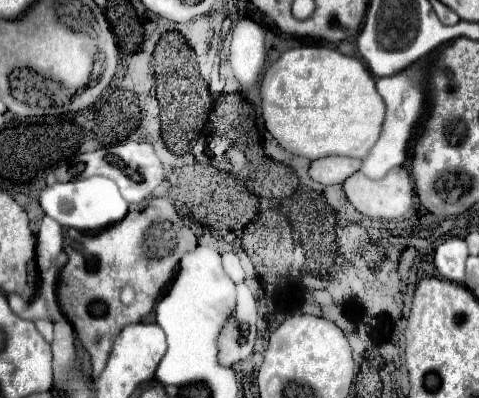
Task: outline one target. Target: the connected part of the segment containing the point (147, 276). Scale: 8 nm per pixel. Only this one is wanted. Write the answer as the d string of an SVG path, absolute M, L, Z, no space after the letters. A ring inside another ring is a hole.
M152 198L142 212L128 212L122 222L116 222L96 234L70 228L66 230L66 236L68 244L64 250L68 254L68 262L60 272L56 288L58 304L62 314L74 326L82 346L88 350L94 370L92 378L96 378L108 362L118 332L150 314L158 298L170 286L182 254L194 250L198 242L194 232L182 224L170 200L164 198ZM124 286L132 286L136 290L132 306L124 306L120 302L120 290ZM96 302L106 306L102 316L94 316L90 312L90 306Z

